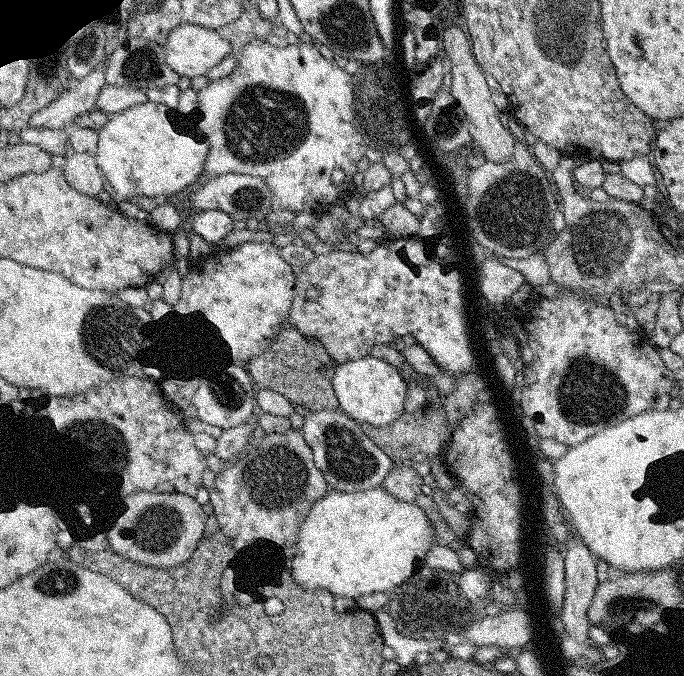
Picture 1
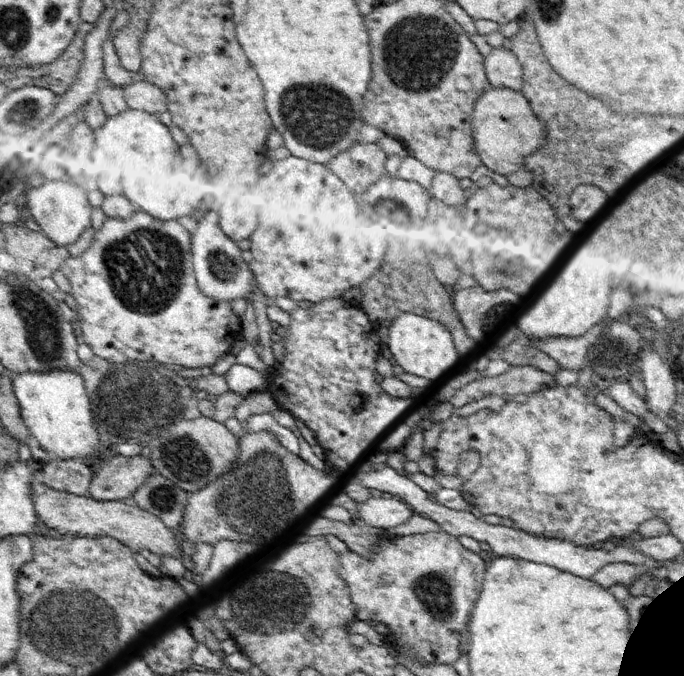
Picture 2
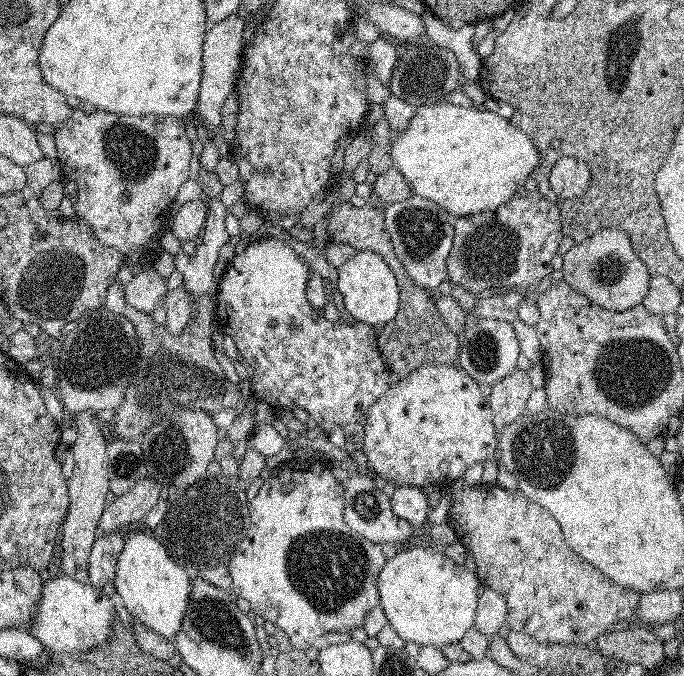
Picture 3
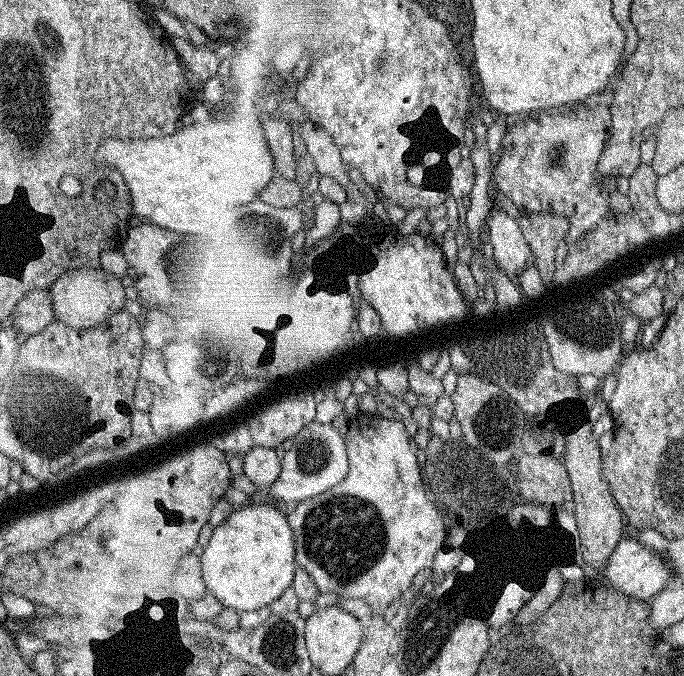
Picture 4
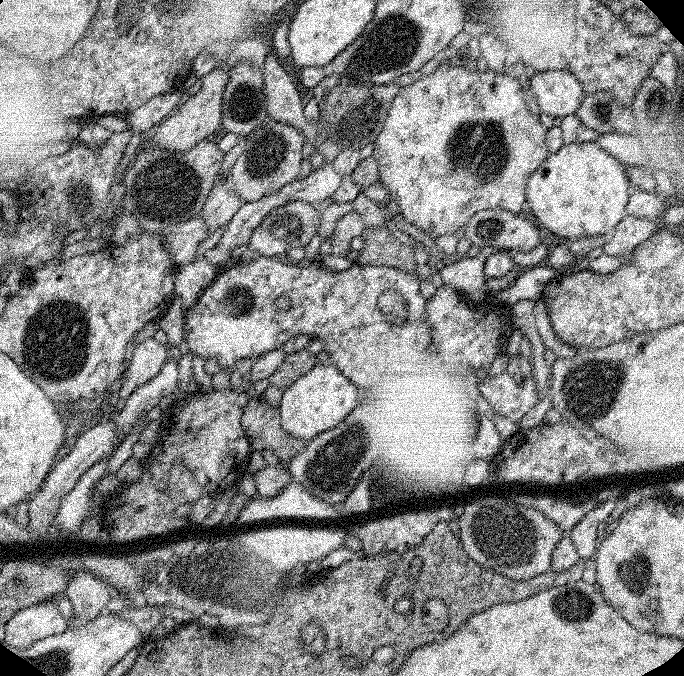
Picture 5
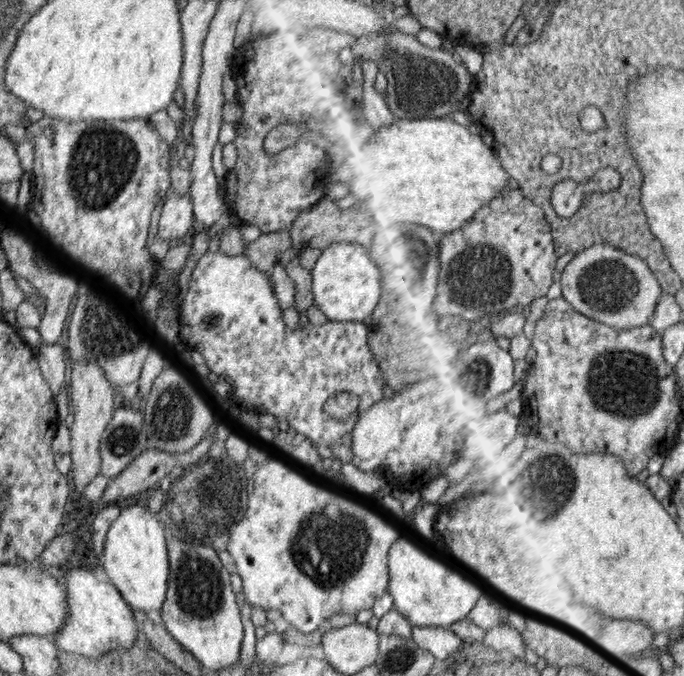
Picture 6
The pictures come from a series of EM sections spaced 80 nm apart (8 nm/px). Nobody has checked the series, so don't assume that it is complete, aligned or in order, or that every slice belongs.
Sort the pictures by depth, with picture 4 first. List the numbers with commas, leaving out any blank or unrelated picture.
4, 2, 3, 1, 6, 5

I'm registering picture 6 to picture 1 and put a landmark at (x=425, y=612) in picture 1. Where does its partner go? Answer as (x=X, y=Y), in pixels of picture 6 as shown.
(x=428, y=81)

